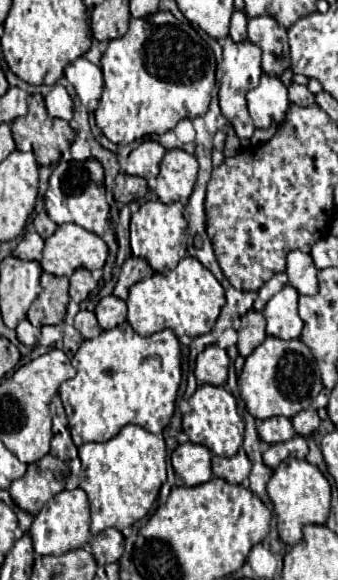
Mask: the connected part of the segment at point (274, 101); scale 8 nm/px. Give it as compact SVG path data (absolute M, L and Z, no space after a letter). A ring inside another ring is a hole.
M261 75L261 83L247 91L247 107L255 127L259 129L269 127L271 121L281 123L289 107L287 87L281 83L281 79Z

